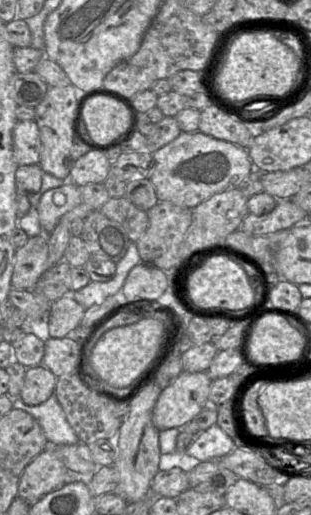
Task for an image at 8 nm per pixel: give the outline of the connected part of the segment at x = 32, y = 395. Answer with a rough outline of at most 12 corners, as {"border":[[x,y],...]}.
{"border":[[27,368],[19,398],[28,406],[55,392],[57,377]]}

